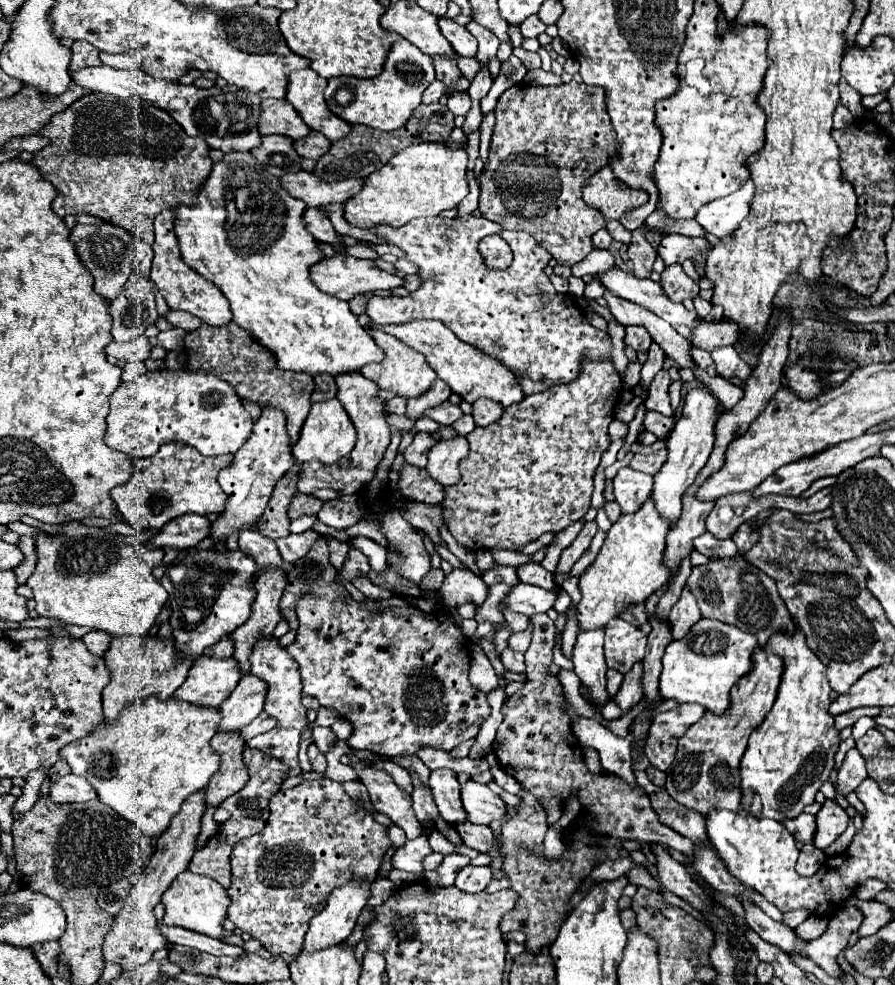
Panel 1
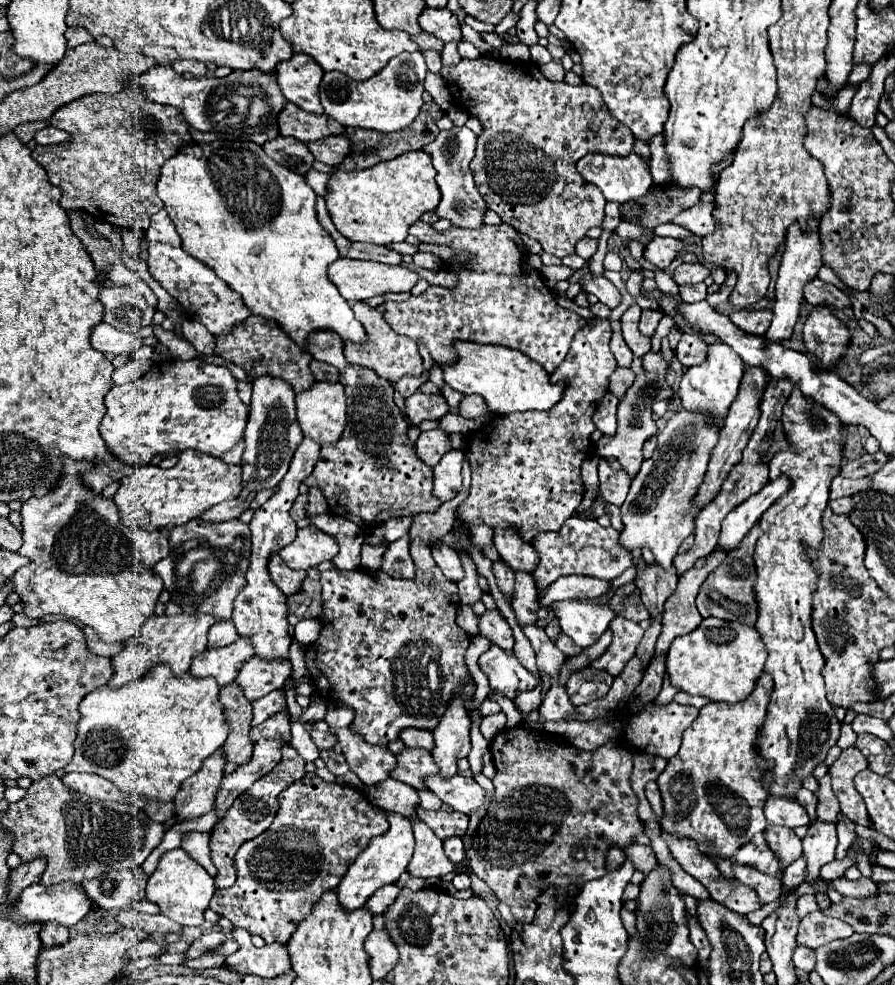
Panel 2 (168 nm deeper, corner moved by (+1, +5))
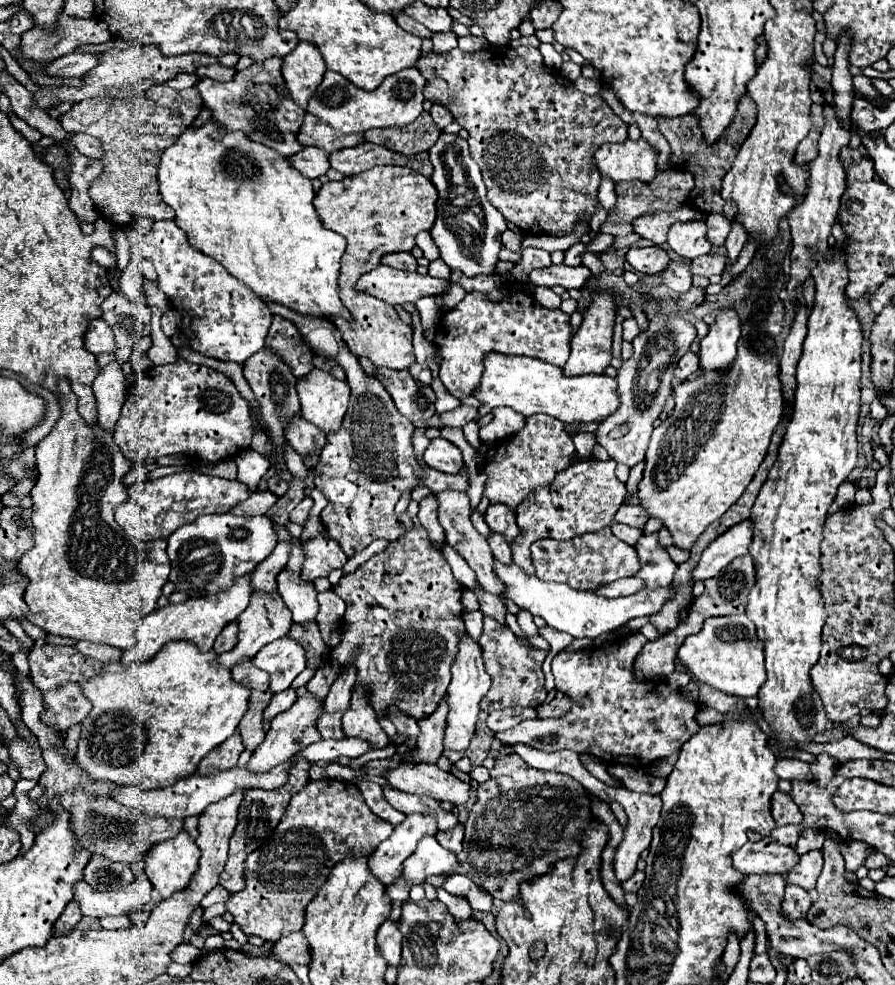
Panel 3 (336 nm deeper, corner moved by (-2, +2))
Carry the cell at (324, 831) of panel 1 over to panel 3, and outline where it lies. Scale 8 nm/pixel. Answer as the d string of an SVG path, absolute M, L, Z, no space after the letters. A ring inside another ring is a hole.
M336 779L308 781L308 785L292 797L290 805L282 815L282 821L278 823L270 839L246 857L246 887L238 893L232 893L226 901L228 911L234 915L234 923L238 923L246 935L260 935L264 941L278 941L280 937L300 931L304 923L304 909L314 899L318 889L326 883L334 863L340 863L346 857L368 857L374 847L378 847L378 843L392 833L392 829L394 825L370 811L354 783Z

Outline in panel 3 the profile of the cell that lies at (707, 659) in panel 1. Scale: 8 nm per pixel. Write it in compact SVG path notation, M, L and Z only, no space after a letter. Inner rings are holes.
M746 615L706 619L700 633L686 637L676 653L676 659L694 675L696 681L738 699L756 697L762 683L766 681L764 647L756 637L754 623Z

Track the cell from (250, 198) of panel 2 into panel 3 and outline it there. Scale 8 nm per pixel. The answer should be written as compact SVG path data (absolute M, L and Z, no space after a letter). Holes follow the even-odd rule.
M208 121L198 129L186 129L172 147L162 153L158 185L162 199L174 209L176 225L188 235L188 243L216 259L232 277L242 281L266 303L280 303L308 317L342 317L352 321L350 311L338 297L340 257L346 239L326 229L314 207L312 181L286 163L274 149L250 141L242 133L226 133Z

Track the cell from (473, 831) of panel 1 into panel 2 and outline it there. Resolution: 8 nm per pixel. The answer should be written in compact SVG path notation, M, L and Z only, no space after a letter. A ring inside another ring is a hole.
M419 806L419 818L441 838L463 836L467 832L469 818L459 812L445 812L445 810L425 810Z

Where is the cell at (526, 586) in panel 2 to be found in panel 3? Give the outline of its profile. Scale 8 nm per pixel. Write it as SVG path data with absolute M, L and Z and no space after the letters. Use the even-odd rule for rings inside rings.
M582 461L574 467L568 467L566 471L560 471L554 479L554 491L538 491L538 495L530 495L522 507L516 511L516 521L526 531L522 535L522 543L514 543L512 547L512 559L514 563L526 573L532 575L532 559L530 559L530 545L536 539L562 539L568 541L582 533L594 533L602 527L608 527L612 523L614 513L624 503L626 485L620 483L614 475L616 461Z

